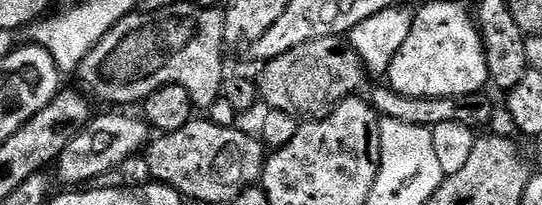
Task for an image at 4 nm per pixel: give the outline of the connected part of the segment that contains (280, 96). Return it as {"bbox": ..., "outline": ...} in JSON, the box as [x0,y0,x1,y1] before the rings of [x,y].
{"bbox":[257,36,365,118],"outline":[[[342,36],[317,38],[313,42],[305,42],[301,46],[293,46],[289,54],[281,54],[281,58],[273,58],[262,65],[263,73],[257,77],[258,99],[268,109],[285,110],[285,114],[293,114],[300,118],[319,118],[331,111],[336,104],[348,99],[363,84],[365,69],[357,50]]]}

